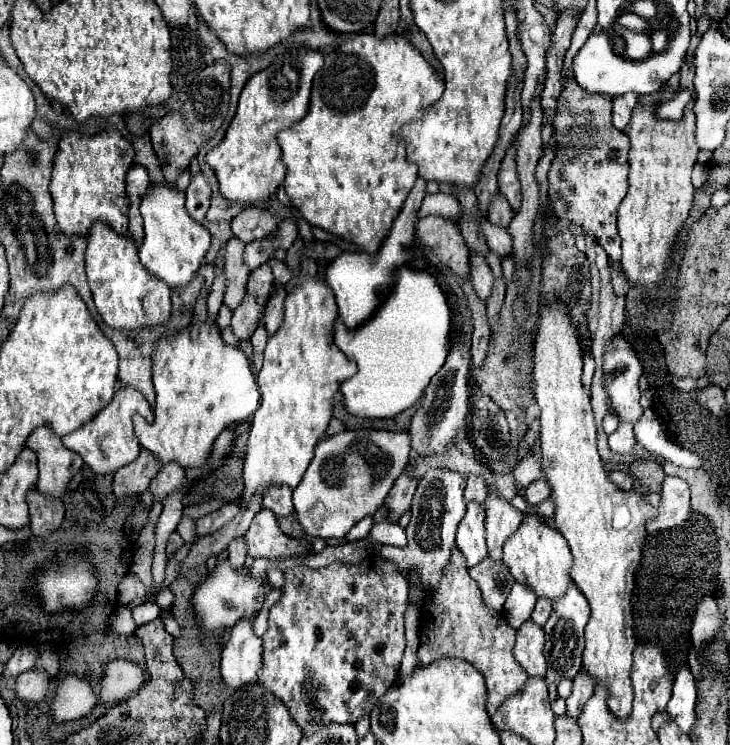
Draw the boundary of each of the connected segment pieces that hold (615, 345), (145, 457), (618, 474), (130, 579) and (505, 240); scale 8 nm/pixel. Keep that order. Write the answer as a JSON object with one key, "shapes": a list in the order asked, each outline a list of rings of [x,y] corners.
{"shapes":[[[[615,335],[603,355],[603,383],[613,411],[621,421],[635,423],[643,413],[639,405],[639,377],[643,365],[623,335]]],[[[141,449],[139,457],[133,463],[115,471],[115,483],[113,483],[115,495],[129,497],[143,493],[159,469],[161,469],[159,459],[151,451]]],[[[611,471],[608,473],[610,479],[613,479],[613,483],[619,487],[619,489],[623,489],[623,491],[629,491],[629,489],[633,489],[633,477],[629,475],[629,473],[625,473],[625,471]]],[[[127,573],[119,583],[119,603],[129,605],[131,601],[145,599],[145,585],[135,573]]],[[[489,221],[481,223],[483,233],[487,237],[487,245],[491,251],[499,253],[499,257],[509,257],[513,253],[513,241],[507,229],[499,227],[499,225],[491,225]]]]}

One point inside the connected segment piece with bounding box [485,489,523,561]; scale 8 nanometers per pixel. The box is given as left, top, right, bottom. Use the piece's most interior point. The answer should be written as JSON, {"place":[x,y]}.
{"place":[502,518]}

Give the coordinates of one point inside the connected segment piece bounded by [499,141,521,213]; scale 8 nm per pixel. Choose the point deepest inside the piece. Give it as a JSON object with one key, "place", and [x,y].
{"place":[509,185]}

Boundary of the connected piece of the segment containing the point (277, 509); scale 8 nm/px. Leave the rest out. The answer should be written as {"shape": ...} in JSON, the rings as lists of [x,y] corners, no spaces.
{"shape":[[[285,485],[269,487],[267,493],[263,495],[263,507],[271,509],[275,515],[289,515],[293,511],[291,489]]]}

